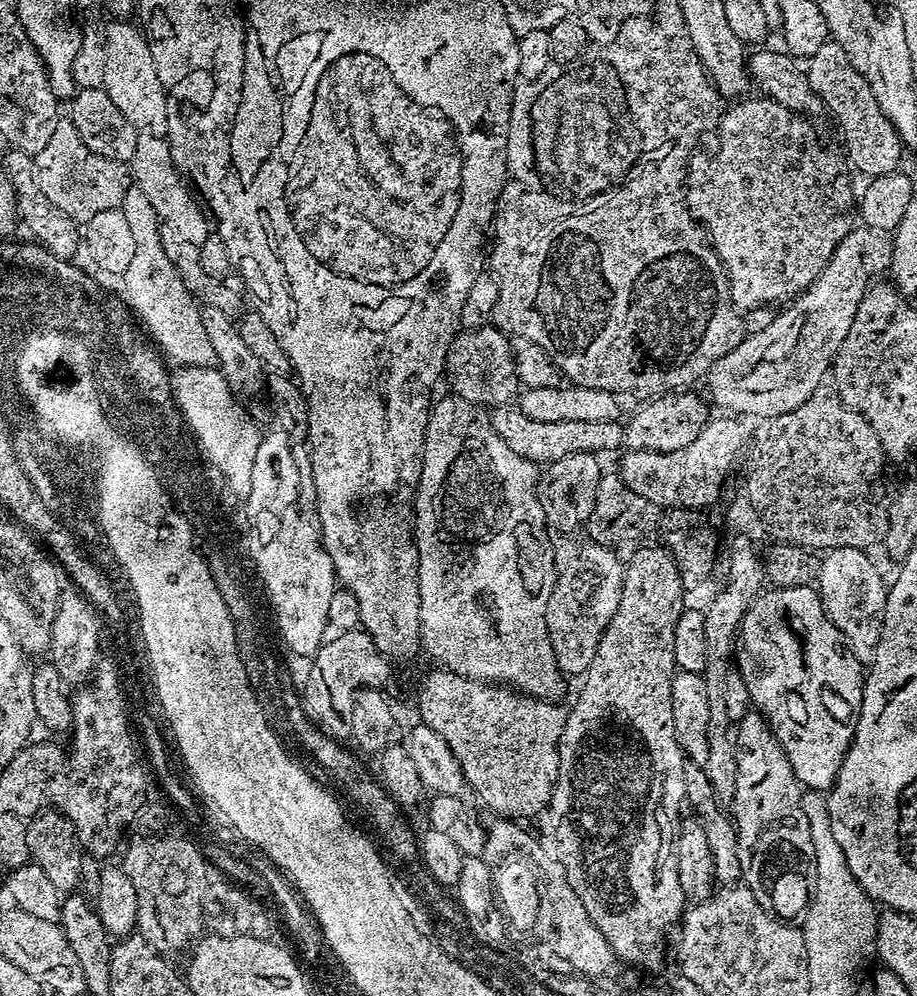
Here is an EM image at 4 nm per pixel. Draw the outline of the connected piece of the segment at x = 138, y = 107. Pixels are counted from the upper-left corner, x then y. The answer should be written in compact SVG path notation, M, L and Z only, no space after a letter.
M120 18L116 24L107 25L103 33L106 54L110 54L104 89L114 98L114 106L134 122L141 133L167 137L170 132L170 101L168 92L158 78L158 66L154 66L154 54L149 37L143 27L135 28L127 19Z

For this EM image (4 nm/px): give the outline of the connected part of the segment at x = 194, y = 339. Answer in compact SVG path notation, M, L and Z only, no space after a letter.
M132 186L125 194L122 211L126 214L126 222L130 222L130 230L133 231L136 242L134 262L130 262L122 274L122 281L128 287L128 307L136 313L147 335L173 365L185 368L213 367L217 359L209 335L202 326L201 305L193 300L178 270L174 270L174 262L170 262L164 249L164 239L160 236L162 221L156 215L150 199L141 188Z

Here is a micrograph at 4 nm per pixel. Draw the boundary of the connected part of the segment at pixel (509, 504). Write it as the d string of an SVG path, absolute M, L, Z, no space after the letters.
M459 398L447 399L437 399L428 413L422 474L414 501L423 651L429 652L441 669L467 680L507 686L537 700L559 701L566 680L556 665L546 630L556 567L548 532L544 529L537 465L514 454L473 405Z

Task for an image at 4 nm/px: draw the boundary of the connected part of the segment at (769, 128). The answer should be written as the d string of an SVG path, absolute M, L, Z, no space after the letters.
M759 98L760 100L748 99L737 99L733 103L736 105L729 112L727 109L721 115L718 121L718 131L715 133L715 136L717 135L716 153L713 156L693 155L688 165L688 179L686 181L688 209L703 224L712 248L718 254L720 261L723 262L728 275L728 285L732 291L732 303L740 310L780 306L785 302L795 300L801 292L806 291L822 274L822 270L828 265L842 240L852 232L854 227L852 216L854 220L854 209L858 204L857 193L852 193L852 180L848 177L849 169L846 167L845 157L839 151L836 153L834 149L827 148L820 141L820 136L816 133L815 126L812 125L815 123L809 117L798 112L791 112L786 106L767 98Z

